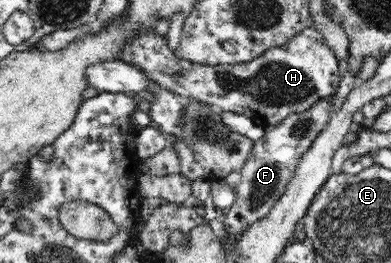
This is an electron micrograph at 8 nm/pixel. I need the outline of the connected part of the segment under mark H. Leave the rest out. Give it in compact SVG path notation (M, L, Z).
M147 27L146 30L134 30L134 38L127 39L122 50L114 56L114 60L124 61L142 69L151 81L174 92L182 100L198 100L222 111L246 115L254 121L256 126L264 128L280 124L291 114L304 112L314 103L334 95L341 79L341 76L338 75L338 60L336 60L334 51L330 49L322 34L314 27L304 28L284 46L272 46L270 50L266 50L264 54L251 59L250 62L215 67L180 58L177 52L172 52L168 47L166 37L156 33L155 27Z

